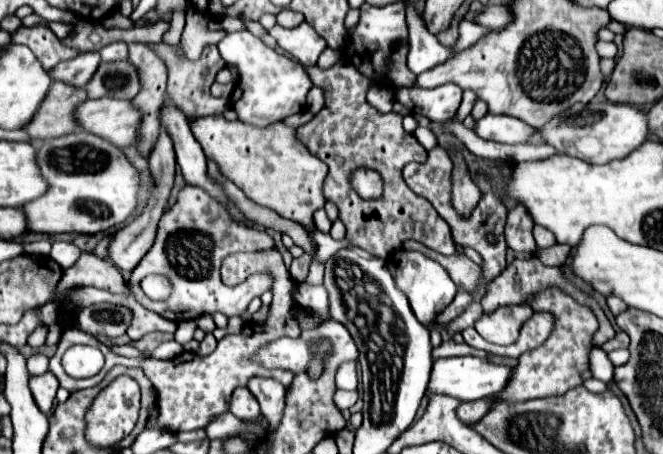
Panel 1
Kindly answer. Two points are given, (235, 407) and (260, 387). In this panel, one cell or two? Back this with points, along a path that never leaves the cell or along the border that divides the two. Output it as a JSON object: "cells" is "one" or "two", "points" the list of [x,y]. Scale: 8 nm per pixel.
{"cells":"two","points":[[247,387],[248,390],[255,396],[257,403],[260,405],[261,413]]}

